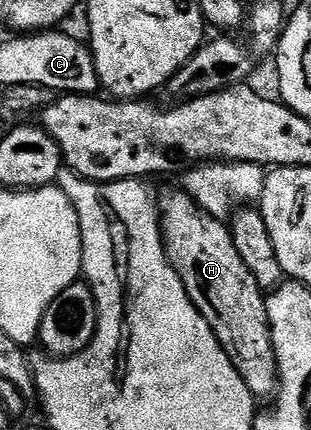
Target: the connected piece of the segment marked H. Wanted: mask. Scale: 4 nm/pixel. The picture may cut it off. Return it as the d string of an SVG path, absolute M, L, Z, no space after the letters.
M180 190L166 195L162 200L159 199L158 213L164 235L164 250L168 254L174 272L178 272L190 300L196 305L198 312L206 320L206 324L210 324L214 336L230 356L238 376L242 376L253 398L263 400L269 397L268 399L271 399L280 385L280 373L274 356L272 329L268 323L266 294L261 290L258 280L250 276L250 268L246 268L242 256L238 256L238 248L234 248L231 229L221 219L204 211L193 200L191 194Z

